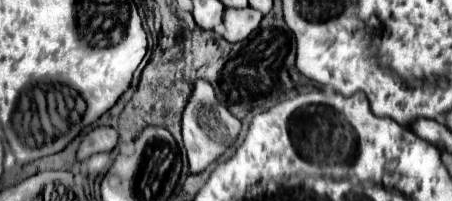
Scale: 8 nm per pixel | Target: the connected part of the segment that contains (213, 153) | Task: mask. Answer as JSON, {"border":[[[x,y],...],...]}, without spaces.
{"border":[[[198,78],[194,82],[194,88],[190,92],[188,104],[182,112],[182,138],[184,138],[184,148],[188,152],[188,162],[190,162],[190,172],[198,174],[202,172],[210,162],[214,162],[234,140],[238,138],[240,132],[240,120],[230,114],[230,110],[218,102],[214,88],[210,86],[208,80]]]}

